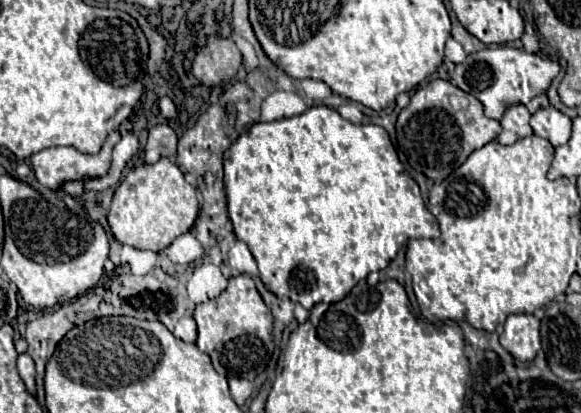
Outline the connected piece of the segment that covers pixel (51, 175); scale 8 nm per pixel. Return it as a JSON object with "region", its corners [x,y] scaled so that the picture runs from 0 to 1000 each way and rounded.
{"region":[[[194,315],[184,329],[174,368],[164,378],[139,373],[129,358],[81,358],[57,373],[50,387],[64,436],[77,455],[98,460],[122,436],[157,436],[181,426],[191,402],[191,363],[205,334],[205,320]]]}

